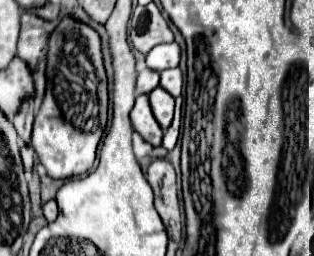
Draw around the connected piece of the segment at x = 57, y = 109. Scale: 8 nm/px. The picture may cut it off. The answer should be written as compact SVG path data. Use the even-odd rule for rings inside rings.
M70 17L60 19L48 41L48 87L34 121L32 147L52 179L70 179L86 173L94 159L108 121L108 89L98 33Z

